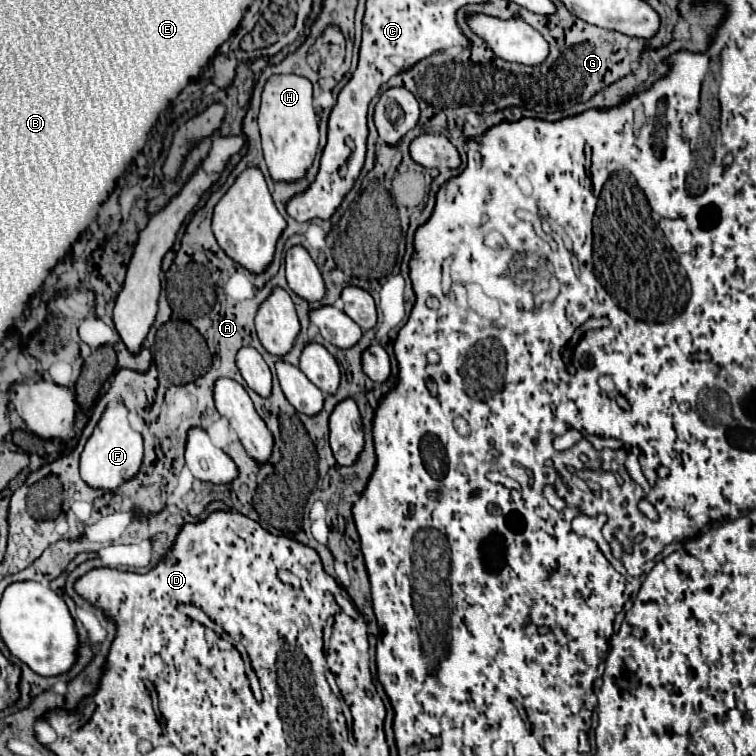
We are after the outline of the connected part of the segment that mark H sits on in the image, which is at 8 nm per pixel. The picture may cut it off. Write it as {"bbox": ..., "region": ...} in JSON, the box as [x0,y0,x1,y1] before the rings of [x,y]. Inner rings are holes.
{"bbox":[258,74,318,182],"region":[[[294,74],[272,76],[262,92],[262,106],[258,114],[262,134],[262,150],[268,172],[274,182],[296,182],[306,176],[318,150],[318,122],[312,106],[310,80]]]}

